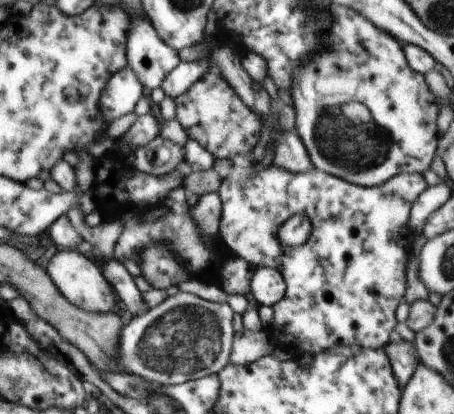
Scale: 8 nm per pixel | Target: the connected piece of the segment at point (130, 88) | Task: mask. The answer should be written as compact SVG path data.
M130 66L115 72L100 96L102 120L111 124L120 116L134 112L138 100L143 97L143 88L143 84L136 78Z

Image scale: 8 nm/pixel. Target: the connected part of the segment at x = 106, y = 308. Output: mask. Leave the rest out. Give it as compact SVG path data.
M76 249L60 250L52 256L48 262L47 272L64 298L67 298L68 302L76 308L82 308L86 312L106 314L106 312L112 312L116 305L117 297L113 295L112 286L104 278L99 264L95 264L87 255L81 254Z

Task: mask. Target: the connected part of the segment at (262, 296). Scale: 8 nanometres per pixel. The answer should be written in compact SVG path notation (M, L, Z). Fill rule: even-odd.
M260 266L253 272L250 292L258 304L273 307L288 291L278 270Z

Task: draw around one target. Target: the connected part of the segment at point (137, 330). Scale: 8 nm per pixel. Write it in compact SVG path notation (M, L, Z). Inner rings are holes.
M179 291L122 326L118 338L118 362L112 370L135 374L162 385L179 385L218 374L229 363L235 334L233 315L229 304L207 301Z

